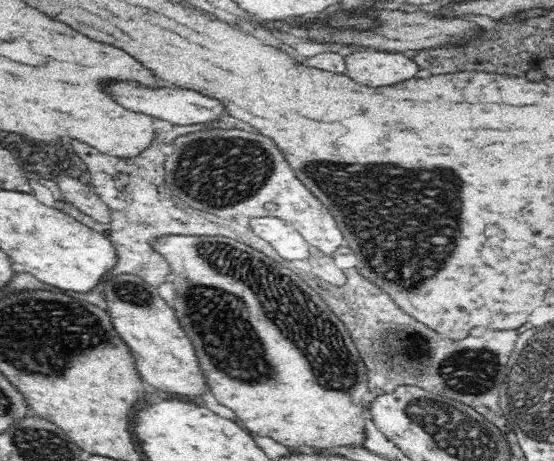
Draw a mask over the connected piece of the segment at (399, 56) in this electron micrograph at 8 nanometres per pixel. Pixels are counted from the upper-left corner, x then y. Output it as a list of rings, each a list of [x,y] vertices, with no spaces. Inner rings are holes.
[[[362,51],[346,57],[348,75],[372,87],[390,87],[416,77],[420,67],[402,52]]]

